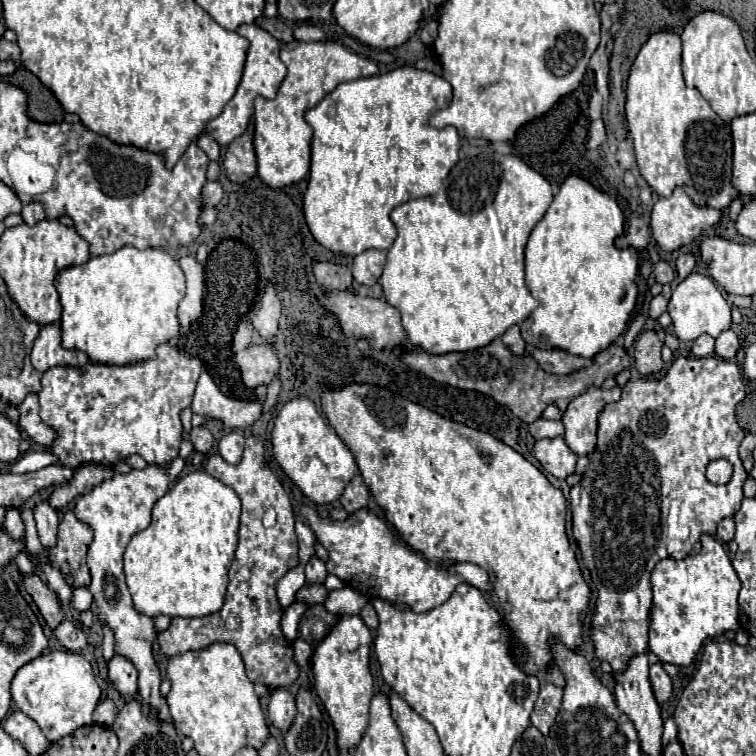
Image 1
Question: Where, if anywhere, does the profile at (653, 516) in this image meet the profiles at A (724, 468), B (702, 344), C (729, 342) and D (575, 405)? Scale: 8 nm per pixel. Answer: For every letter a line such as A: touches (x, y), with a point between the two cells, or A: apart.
A: touches (716, 460)
B: touches (701, 356)
C: touches (723, 358)
D: touches (599, 413)

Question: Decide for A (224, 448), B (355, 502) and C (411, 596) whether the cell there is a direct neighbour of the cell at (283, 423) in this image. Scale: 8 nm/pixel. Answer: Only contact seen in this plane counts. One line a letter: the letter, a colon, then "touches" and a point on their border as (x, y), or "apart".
A: apart
B: touches (345, 486)
C: touches (312, 504)

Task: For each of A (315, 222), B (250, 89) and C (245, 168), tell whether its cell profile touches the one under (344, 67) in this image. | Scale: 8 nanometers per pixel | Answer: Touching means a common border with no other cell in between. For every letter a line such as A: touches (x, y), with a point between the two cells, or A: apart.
A: touches (319, 102)
B: touches (279, 85)
C: touches (253, 146)

